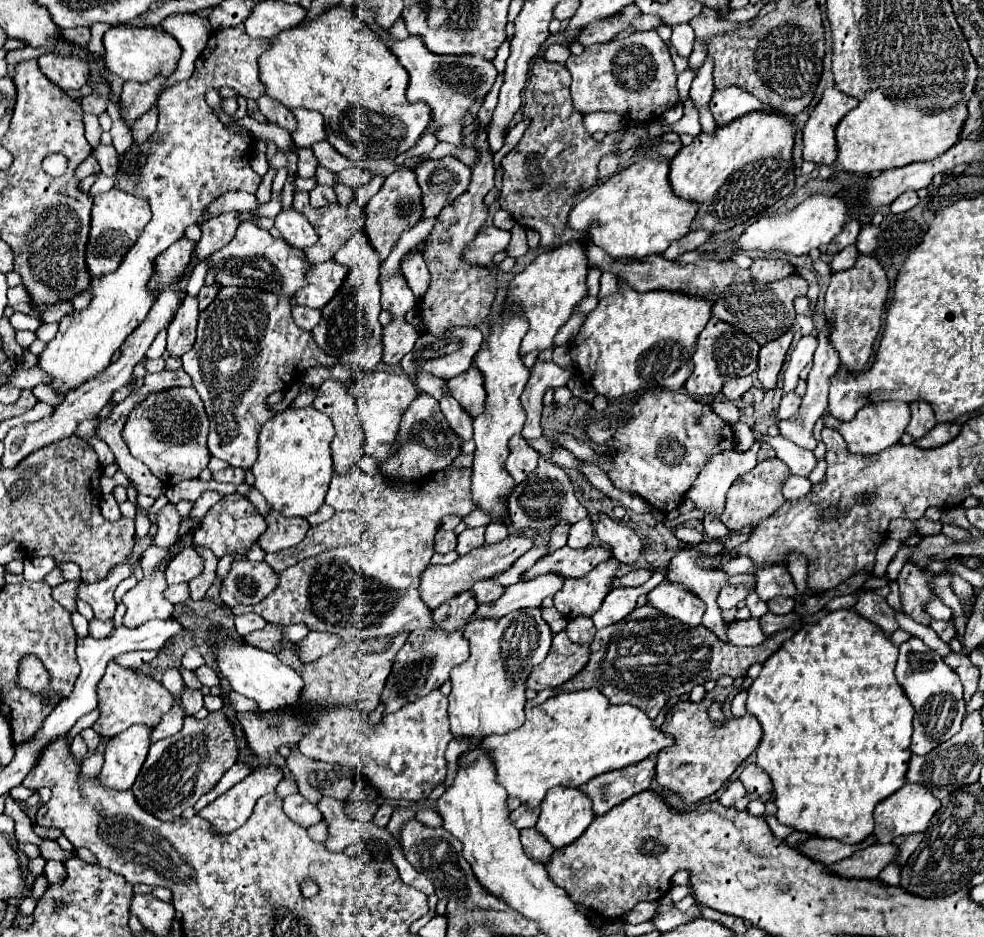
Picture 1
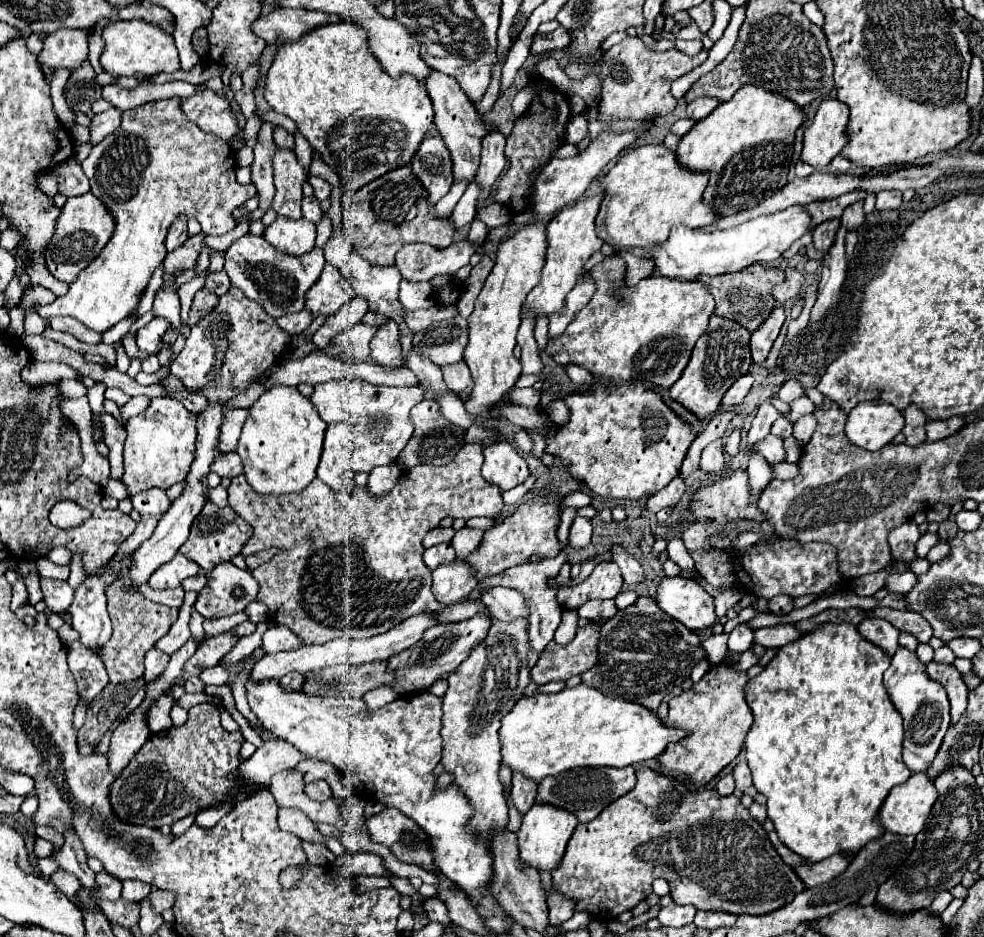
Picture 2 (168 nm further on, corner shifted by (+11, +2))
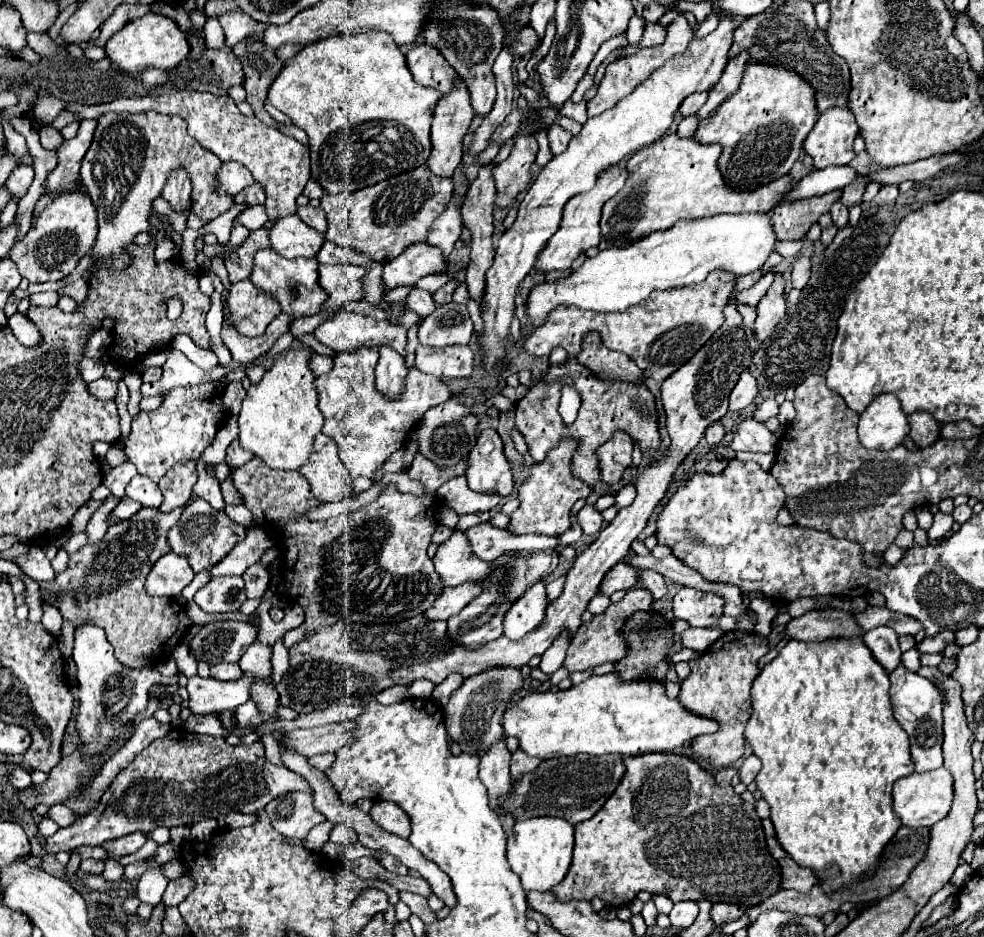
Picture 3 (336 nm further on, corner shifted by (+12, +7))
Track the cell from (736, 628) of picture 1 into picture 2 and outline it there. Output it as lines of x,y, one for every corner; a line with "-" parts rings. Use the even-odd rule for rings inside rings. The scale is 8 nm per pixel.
774,625
774,627
762,627
754,631
754,643
760,643
764,647
784,647
790,641
796,641
804,635
804,631
798,631
794,625

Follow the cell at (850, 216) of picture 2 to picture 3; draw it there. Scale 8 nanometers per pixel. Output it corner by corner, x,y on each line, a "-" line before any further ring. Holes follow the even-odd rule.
855,180
853,184
843,188
843,196
841,196
841,204
845,204
847,208
851,208
853,204
861,204
863,202
863,192
865,192
865,180

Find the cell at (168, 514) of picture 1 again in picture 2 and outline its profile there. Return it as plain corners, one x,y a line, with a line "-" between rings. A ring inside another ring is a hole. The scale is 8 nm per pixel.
148,489
132,497
132,505
140,515
152,513
152,515
162,515
170,507
170,499
162,489

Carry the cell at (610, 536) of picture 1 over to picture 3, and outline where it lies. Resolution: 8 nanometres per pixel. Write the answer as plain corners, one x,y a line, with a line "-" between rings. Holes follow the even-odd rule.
637,568
637,576
639,576
637,586
647,588
647,590
649,590
655,598
663,598
663,596
665,596
667,586
665,586
663,576
661,576
659,572
655,572
655,570
641,570
641,568

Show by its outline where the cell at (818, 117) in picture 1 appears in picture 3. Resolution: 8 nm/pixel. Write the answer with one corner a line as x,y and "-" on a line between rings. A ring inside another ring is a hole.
827,108
819,114
813,130
803,142
805,154
813,158
815,168
831,164
849,164
853,154
853,140
859,128
849,108

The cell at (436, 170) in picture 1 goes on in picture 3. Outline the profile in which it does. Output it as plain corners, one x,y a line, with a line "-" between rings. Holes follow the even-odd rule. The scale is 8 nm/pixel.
459,80
459,84
455,86
455,92
441,98
435,108
435,118
433,118
433,126
431,126
431,154
427,158
427,166
433,174
443,176
443,178
453,176
453,170
461,162
461,140
463,140
467,128
471,126
471,120
473,120
473,108
469,102
469,92
467,92
465,84

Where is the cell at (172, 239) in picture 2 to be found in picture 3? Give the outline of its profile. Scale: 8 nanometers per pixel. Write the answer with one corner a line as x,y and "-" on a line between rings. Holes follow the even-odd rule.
175,170
171,176
169,176
169,184
165,184
163,188
163,198
171,204
171,210
177,212
177,214
185,214
189,212
191,208
191,182
189,182
189,176
187,172
183,170

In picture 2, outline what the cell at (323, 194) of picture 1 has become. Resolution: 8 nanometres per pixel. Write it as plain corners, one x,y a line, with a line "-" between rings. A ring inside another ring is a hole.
308,197
308,199
302,201
302,217
312,221
312,223
320,223
322,211
320,211
320,205
318,205
316,197

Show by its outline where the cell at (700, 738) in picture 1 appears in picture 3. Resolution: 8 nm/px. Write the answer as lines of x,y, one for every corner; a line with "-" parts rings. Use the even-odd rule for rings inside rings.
731,630
725,632
697,662
691,664
691,674
681,682
681,692
677,700
693,714
703,718
715,718
719,730
715,734
705,734
687,746
687,756
693,760
705,760
713,768
725,768
735,764
743,756
745,748
745,724
751,718
751,684
759,674
757,660
767,654
767,640
755,636
753,632

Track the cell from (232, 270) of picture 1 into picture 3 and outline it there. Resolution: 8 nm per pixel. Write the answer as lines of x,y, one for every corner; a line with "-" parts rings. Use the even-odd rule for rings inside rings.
263,248
257,250
255,258
253,258
253,270
249,280
261,288
261,292
265,292
267,296
275,296
275,300
281,304
281,310
285,314
291,314
295,318
301,316
313,316
319,312
323,300
325,300
325,292
319,288
317,284
317,260
315,258
293,258
287,260
283,256
279,256
273,248

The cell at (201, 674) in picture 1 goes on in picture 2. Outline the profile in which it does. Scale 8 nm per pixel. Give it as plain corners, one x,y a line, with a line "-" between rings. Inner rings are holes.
216,665
216,667
210,667
210,669
204,669
200,679
206,683
206,685
226,685
228,679
230,679
230,671

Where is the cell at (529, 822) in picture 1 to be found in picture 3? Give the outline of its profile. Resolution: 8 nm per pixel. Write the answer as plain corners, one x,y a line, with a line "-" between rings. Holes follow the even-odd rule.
517,750
517,752
511,756
511,776
513,776
515,780
519,780
521,776
533,772
533,770
537,768
537,764
539,764
537,758
529,758
529,756
525,756
521,750

